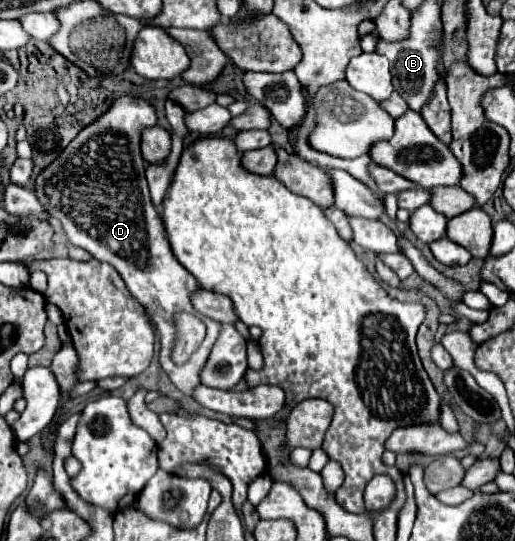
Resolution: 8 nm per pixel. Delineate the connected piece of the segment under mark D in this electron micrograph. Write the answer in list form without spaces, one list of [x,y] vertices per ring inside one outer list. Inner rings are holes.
[[[131,95],[117,97],[111,103],[111,107],[103,115],[99,115],[99,119],[95,119],[87,127],[83,127],[83,131],[77,133],[77,137],[55,157],[55,161],[51,161],[51,165],[45,167],[35,177],[33,191],[35,191],[37,199],[41,201],[41,205],[45,207],[47,215],[55,217],[61,223],[71,245],[89,251],[93,259],[109,263],[111,267],[117,269],[117,273],[127,283],[131,295],[145,307],[149,321],[155,325],[155,329],[159,333],[159,339],[161,339],[159,361],[161,361],[163,371],[167,373],[167,377],[173,381],[173,385],[179,391],[183,391],[185,395],[191,395],[193,387],[199,385],[199,371],[201,371],[203,363],[207,361],[207,355],[211,353],[211,347],[215,343],[215,337],[219,335],[221,325],[217,321],[201,315],[191,305],[189,295],[193,291],[197,291],[199,285],[197,285],[195,277],[175,259],[169,239],[167,239],[165,225],[161,221],[161,215],[157,213],[157,209],[153,207],[151,197],[149,197],[149,189],[147,189],[147,181],[145,181],[145,161],[141,157],[141,133],[143,133],[143,129],[153,127],[155,121],[157,121],[155,111],[147,101],[131,97]],[[179,311],[193,313],[195,317],[199,317],[207,325],[205,341],[191,355],[191,359],[181,367],[171,361],[171,347],[173,347],[173,339],[175,339],[173,315]]]

